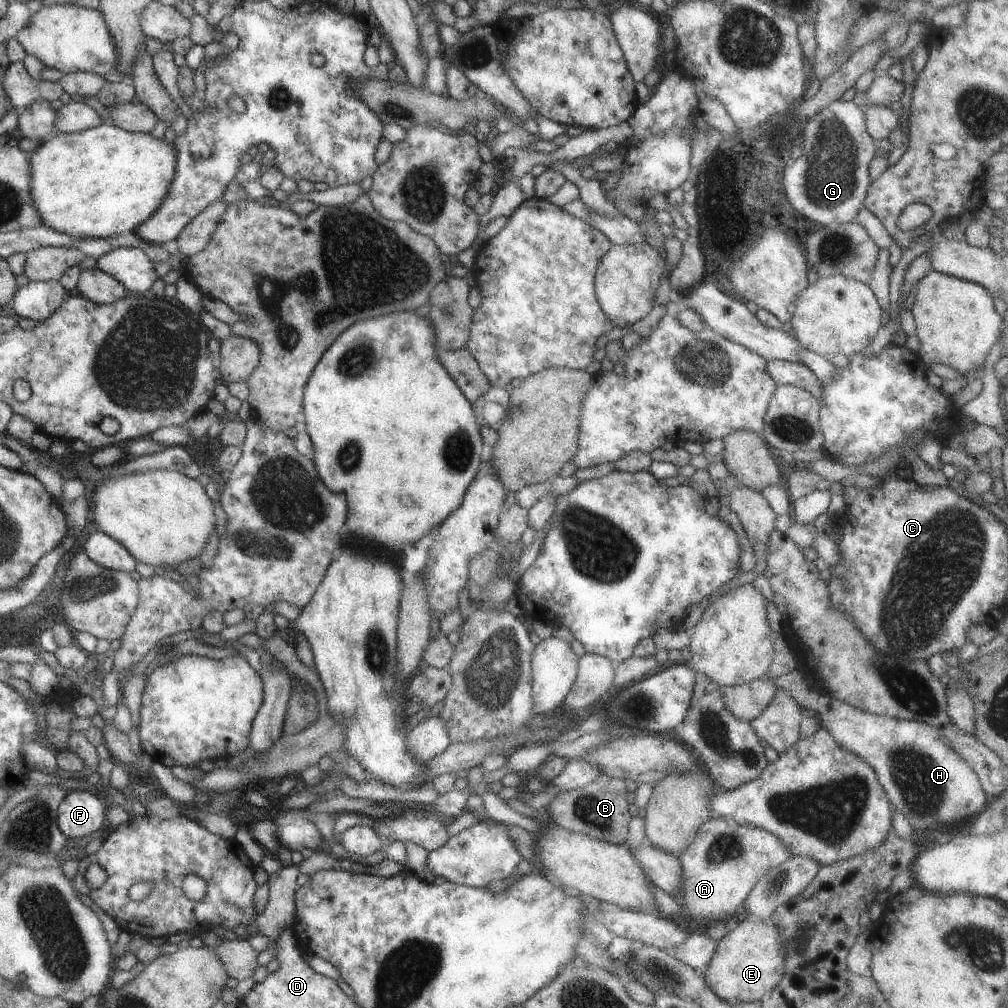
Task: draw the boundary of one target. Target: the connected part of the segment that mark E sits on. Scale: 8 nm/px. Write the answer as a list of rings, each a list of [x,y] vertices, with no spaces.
[[[742,918],[740,924],[734,930],[729,931],[724,938],[718,940],[716,953],[708,968],[702,972],[703,979],[708,987],[719,996],[721,1000],[728,1003],[752,1003],[760,1001],[770,993],[783,978],[785,974],[785,943],[780,939],[779,930],[766,921],[753,918]]]

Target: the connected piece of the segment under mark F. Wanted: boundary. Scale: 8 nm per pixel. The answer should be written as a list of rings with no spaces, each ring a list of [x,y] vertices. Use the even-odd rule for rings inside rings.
[[[91,789],[68,791],[57,809],[57,826],[69,841],[101,833],[105,825],[106,800]]]

